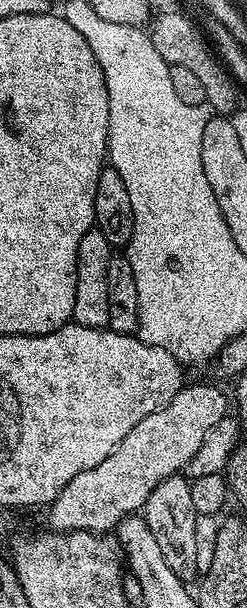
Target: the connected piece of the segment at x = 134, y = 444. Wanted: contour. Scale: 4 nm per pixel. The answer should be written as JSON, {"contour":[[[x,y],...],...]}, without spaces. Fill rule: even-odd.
{"contour":[[[210,383],[183,386],[167,407],[148,413],[100,465],[76,473],[76,477],[64,485],[62,492],[49,504],[49,530],[113,532],[119,521],[141,512],[148,497],[152,497],[152,489],[156,489],[160,481],[179,474],[186,463],[192,461],[196,449],[200,449],[208,429],[212,429],[216,421],[227,418],[226,403],[228,407],[227,392],[225,395]]]}

